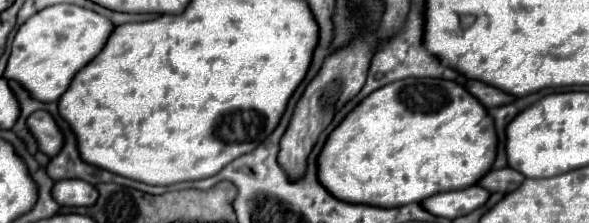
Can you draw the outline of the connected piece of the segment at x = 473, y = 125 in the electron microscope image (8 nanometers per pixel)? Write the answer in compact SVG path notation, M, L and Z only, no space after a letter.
M407 78L401 82L391 82L375 92L371 92L365 100L361 100L341 122L339 126L327 136L325 146L321 154L317 156L317 178L321 184L325 184L325 190L333 194L335 198L349 200L349 202L361 202L361 204L371 204L371 206L403 206L405 202L421 202L433 194L447 192L447 190L461 190L465 186L477 184L479 178L483 178L495 160L495 146L497 146L497 136L495 136L495 126L493 120L489 118L487 110L467 94L463 86L451 80L439 80L439 78Z

